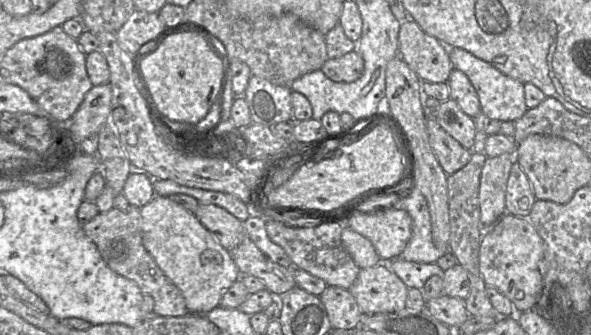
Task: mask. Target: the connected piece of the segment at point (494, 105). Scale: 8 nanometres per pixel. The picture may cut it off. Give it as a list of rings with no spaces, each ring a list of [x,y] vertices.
[[[448,48],[453,69],[462,71],[469,78],[478,94],[481,111],[486,116],[499,121],[515,121],[526,112],[528,108],[525,103],[524,84],[522,82],[503,74],[490,63],[462,48]]]

